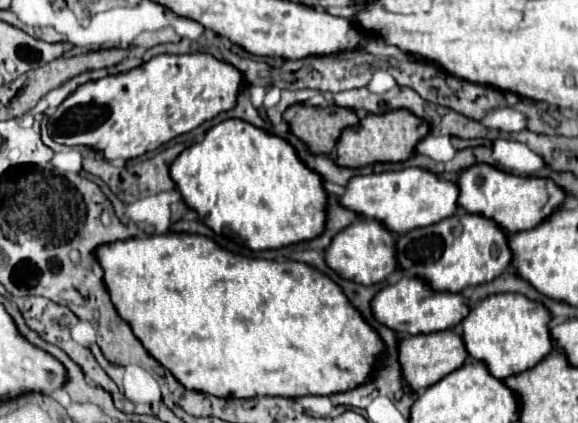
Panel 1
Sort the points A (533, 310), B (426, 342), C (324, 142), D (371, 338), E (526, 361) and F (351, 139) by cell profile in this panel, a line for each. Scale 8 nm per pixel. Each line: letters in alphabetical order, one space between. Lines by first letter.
A E
B
C
D
F

